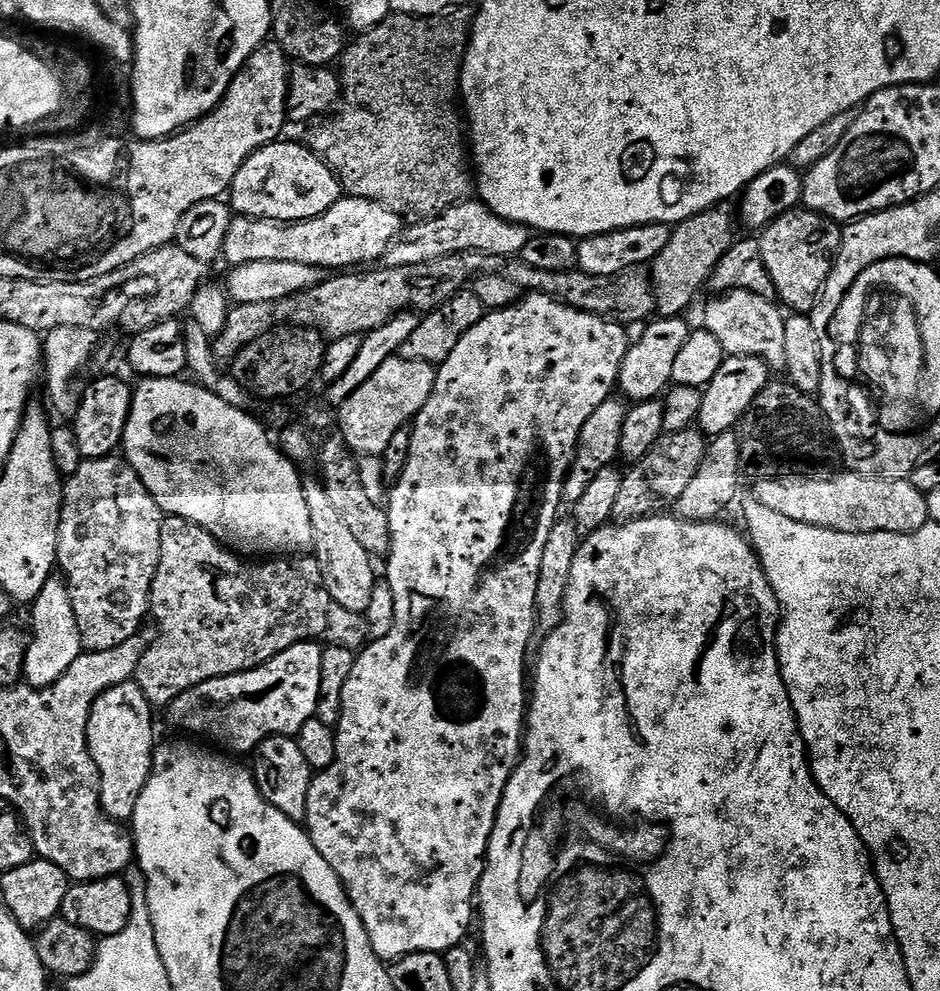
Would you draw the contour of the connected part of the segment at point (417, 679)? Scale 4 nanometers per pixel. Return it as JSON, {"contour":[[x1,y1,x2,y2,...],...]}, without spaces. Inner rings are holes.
{"contour":[[525,295,517,304,512,304,509,308,489,311,482,318,482,322,478,322,478,326,474,326,474,330,466,330,466,334,462,334,462,342,458,342,458,346,454,346,454,350,450,350,450,358,446,358,444,363,436,368,434,390,430,394,430,398,426,398,426,406,422,406,422,410,410,425,412,430,410,454,406,458,404,472,394,481,386,496,390,538,392,539,392,545,386,557,386,563,388,563,386,579,394,596,393,629,390,630,390,634,387,634,386,638,371,641,357,655,354,670,350,670,350,679,342,690,342,714,335,727,336,757,332,765,324,772,315,773,310,786,310,794,306,798,306,818,303,821,306,825,308,837,314,842,318,854,322,854,322,858,326,858,326,862,330,862,330,870,334,870,334,874,338,874,354,910,362,918,362,926,370,938,370,946,379,960,395,962,415,952,439,952,441,954,449,952,452,948,459,948,465,943,464,935,467,934,468,927,474,924,474,901,478,896,480,879,484,876,488,843,496,825,496,815,500,809,508,779,512,777,512,772,522,755,522,737,526,731,524,663,528,660,528,647,532,644,532,635,537,635,538,632,536,626,536,595,538,594,538,569,542,566,542,553,548,541,550,530,555,526,558,517,561,515,560,504,562,505,564,500,564,479,567,478,568,472,572,469,572,459,576,457,578,434,582,430,582,426,586,426,586,418,590,418,590,414,594,414,594,410,598,410,598,406,602,406,602,402,606,402,617,391,620,367,626,358,629,347,625,325,615,324,613,320,604,320,589,312,579,312,576,308,571,308,569,304,563,304,549,296]]}

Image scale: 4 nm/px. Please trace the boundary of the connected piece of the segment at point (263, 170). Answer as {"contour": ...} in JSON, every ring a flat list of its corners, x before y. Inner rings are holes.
{"contour":[[284,143,267,144,246,158,230,189,233,213,273,222,312,220,342,199,340,180,311,148]]}

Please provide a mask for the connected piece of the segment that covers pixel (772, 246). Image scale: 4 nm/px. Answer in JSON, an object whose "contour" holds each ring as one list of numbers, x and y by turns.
{"contour":[[803,206,791,208,759,233,762,262,766,262,766,270,770,270,776,300,785,309,792,308,788,310,796,314,808,314,816,307,832,265,836,263,841,235,842,228,837,221]]}

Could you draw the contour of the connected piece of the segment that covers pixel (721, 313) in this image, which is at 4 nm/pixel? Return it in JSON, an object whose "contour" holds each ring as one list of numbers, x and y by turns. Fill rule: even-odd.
{"contour":[[726,292,717,295,704,308,703,327,722,342,728,356,759,356,769,369,784,368,786,362,785,313,773,301,749,292]]}

